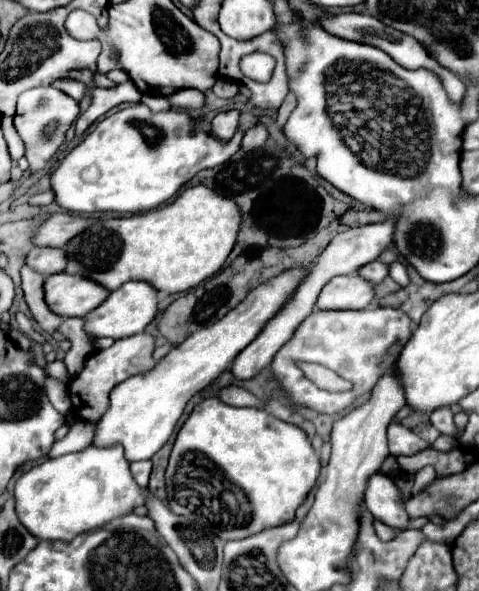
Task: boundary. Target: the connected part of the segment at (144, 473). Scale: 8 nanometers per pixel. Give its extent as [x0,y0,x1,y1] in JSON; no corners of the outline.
[130,460,152,486]

